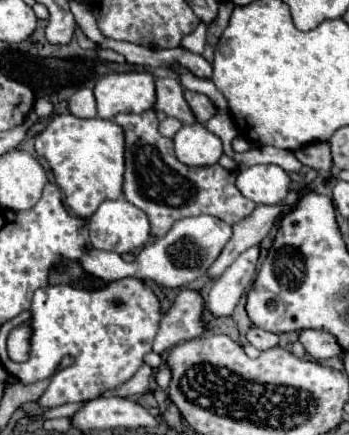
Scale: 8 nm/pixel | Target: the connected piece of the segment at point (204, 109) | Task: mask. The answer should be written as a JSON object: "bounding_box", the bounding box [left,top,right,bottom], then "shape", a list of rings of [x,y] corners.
{"bounding_box":[185,90,215,124],"shape":[[[185,90],[185,100],[187,100],[191,112],[195,114],[197,122],[201,122],[201,124],[205,124],[205,122],[215,114],[215,108],[213,108],[211,100],[209,100],[207,96],[203,96],[203,94],[197,94],[197,92],[189,92],[189,90]]]}

